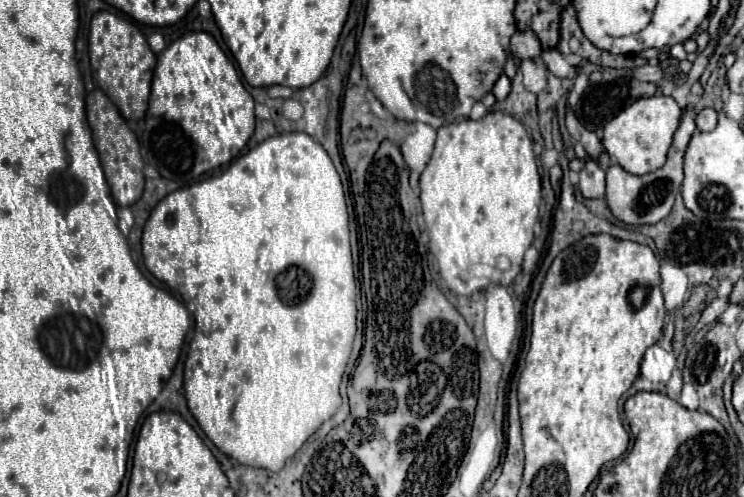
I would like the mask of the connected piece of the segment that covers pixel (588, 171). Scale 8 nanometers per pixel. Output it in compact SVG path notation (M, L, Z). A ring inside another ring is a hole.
M592 159L586 161L584 169L580 171L578 189L580 189L580 193L586 199L604 197L604 191L606 191L606 173L604 173L604 169L596 161L592 161Z

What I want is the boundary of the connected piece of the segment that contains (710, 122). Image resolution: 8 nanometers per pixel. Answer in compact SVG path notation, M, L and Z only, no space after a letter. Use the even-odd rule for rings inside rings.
M702 109L698 115L696 115L696 127L700 131L712 131L718 123L718 113L714 109Z

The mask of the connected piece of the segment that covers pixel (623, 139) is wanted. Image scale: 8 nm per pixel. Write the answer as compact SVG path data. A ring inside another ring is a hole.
M658 93L646 99L638 99L604 125L602 145L622 169L626 169L632 175L646 175L650 171L660 169L666 163L666 153L672 145L672 135L678 129L680 115L682 109L672 97Z

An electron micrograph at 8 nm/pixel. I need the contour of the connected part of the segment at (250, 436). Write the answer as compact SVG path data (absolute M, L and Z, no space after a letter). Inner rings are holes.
M306 133L274 135L258 143L254 149L250 149L234 163L230 163L230 167L224 173L200 181L196 185L178 189L164 197L154 207L144 225L142 253L148 271L158 281L164 281L170 289L178 291L194 317L194 335L190 341L188 359L184 363L184 393L188 409L196 417L198 425L226 457L232 457L248 467L280 471L286 459L294 457L298 449L308 441L308 437L314 435L318 427L338 411L342 403L338 391L340 379L350 359L352 341L356 335L356 279L350 255L348 211L342 181L332 159L326 155L324 147ZM294 267L296 275L284 275Z

